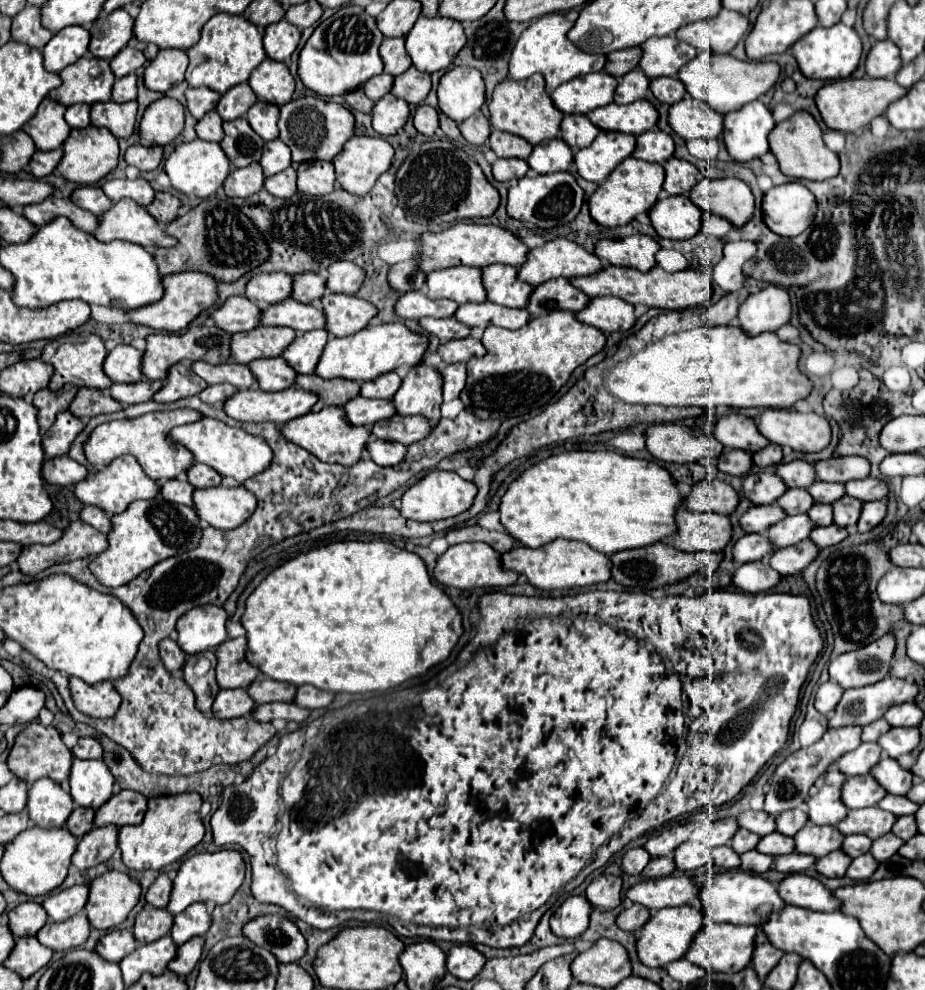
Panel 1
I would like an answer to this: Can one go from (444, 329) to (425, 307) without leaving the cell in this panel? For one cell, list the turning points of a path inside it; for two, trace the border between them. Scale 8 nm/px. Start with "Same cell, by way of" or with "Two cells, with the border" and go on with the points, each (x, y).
Two cells, with the border (418, 321), (420, 321), (422, 318), (427, 317), (437, 319), (453, 317)

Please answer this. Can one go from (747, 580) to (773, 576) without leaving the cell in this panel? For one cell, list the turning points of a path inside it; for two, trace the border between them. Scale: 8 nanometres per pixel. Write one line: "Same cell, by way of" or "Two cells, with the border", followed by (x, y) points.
Same cell, by way of (761, 580)

